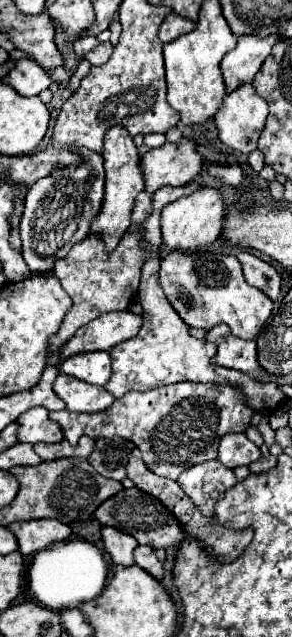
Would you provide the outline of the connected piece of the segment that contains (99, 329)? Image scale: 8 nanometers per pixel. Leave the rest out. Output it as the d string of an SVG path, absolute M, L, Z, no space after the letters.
M131 311L103 313L89 325L83 325L65 345L61 345L61 361L87 351L107 351L121 341L127 341L137 335L141 327L141 317Z

